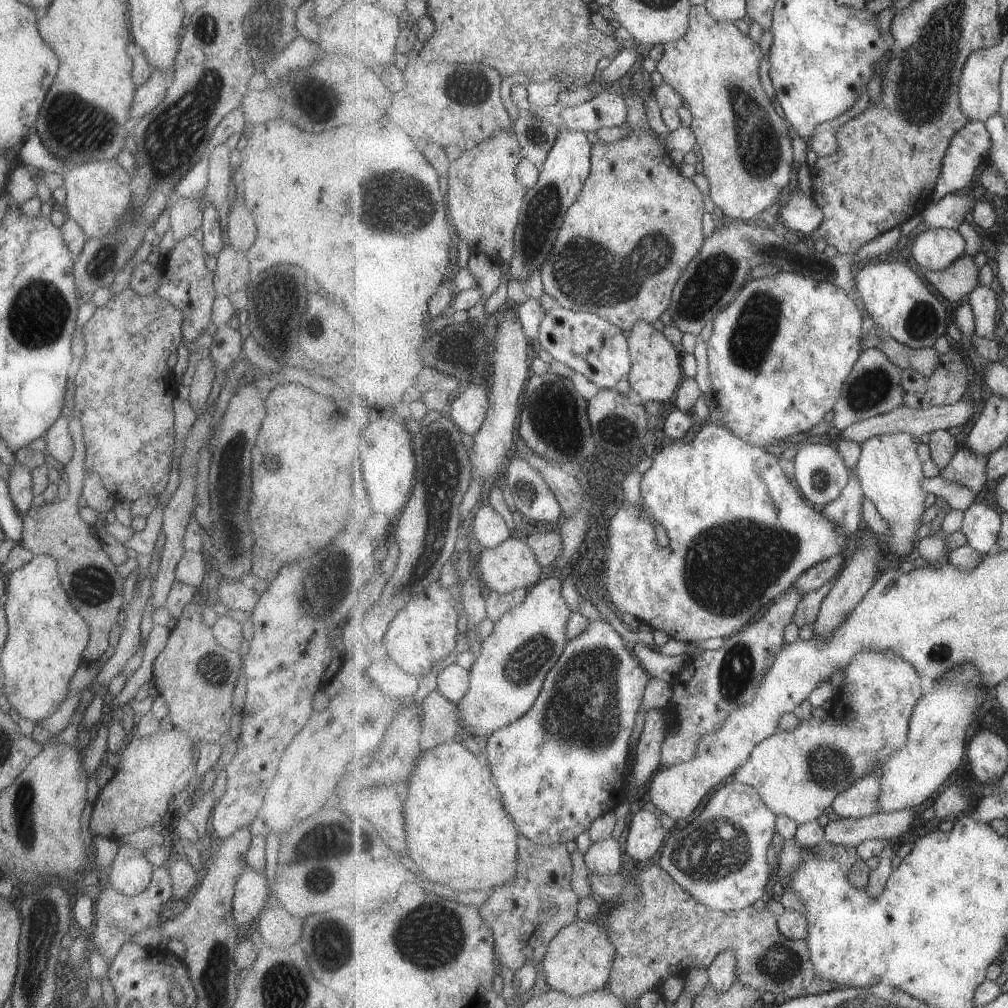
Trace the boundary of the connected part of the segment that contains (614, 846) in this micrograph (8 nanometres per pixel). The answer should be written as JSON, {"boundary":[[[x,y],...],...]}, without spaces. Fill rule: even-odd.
{"boundary":[[[609,835],[605,840],[591,844],[584,854],[584,862],[593,874],[616,875],[625,868],[623,855],[621,842]]]}

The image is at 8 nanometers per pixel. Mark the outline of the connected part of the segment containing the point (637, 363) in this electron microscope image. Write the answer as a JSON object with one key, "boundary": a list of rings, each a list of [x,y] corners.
{"boundary":[[[644,320],[635,323],[629,333],[630,351],[632,356],[632,369],[628,377],[631,390],[635,392],[643,402],[655,401],[665,404],[672,403],[676,392],[682,386],[685,378],[683,370],[684,361],[679,360],[679,354],[675,346],[667,340],[662,331],[657,330],[653,324]]]}

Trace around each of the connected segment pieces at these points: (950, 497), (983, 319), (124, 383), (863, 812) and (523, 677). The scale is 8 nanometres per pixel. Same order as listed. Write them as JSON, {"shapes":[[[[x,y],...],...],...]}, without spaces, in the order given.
{"shapes":[[[[941,474],[923,480],[923,488],[929,494],[934,494],[939,501],[947,502],[951,509],[966,511],[972,504],[975,504],[975,494],[971,488],[957,484],[957,482],[947,482],[941,478]]],[[[979,285],[969,296],[968,302],[975,312],[975,334],[987,340],[996,340],[995,329],[1000,324],[995,318],[999,310],[999,297],[989,285]]],[[[128,286],[121,290],[118,294],[107,300],[106,304],[101,307],[95,307],[92,316],[85,322],[81,328],[83,333],[83,340],[85,342],[85,352],[83,358],[76,363],[77,372],[72,381],[74,383],[74,396],[72,416],[77,418],[83,424],[83,440],[85,440],[85,468],[84,472],[97,472],[99,480],[103,484],[103,488],[107,488],[107,492],[119,500],[137,500],[141,496],[157,496],[165,488],[167,478],[169,478],[171,453],[173,448],[173,406],[171,403],[176,394],[177,380],[174,378],[172,369],[167,367],[167,358],[171,352],[175,352],[176,348],[181,345],[182,334],[181,312],[173,308],[171,304],[163,302],[156,294],[149,294],[149,296],[137,296],[133,290]]],[[[871,774],[857,784],[853,784],[847,792],[842,792],[831,807],[831,814],[846,819],[860,819],[879,814],[879,792],[881,780],[877,774]]],[[[558,573],[530,587],[525,602],[517,608],[508,610],[505,616],[495,623],[493,634],[481,643],[480,654],[470,669],[469,692],[457,706],[465,735],[472,735],[475,740],[482,738],[487,741],[487,738],[497,729],[513,724],[515,720],[519,720],[533,708],[541,694],[545,678],[559,662],[569,642],[566,638],[565,627],[573,612],[563,596],[563,583],[563,575]]]]}

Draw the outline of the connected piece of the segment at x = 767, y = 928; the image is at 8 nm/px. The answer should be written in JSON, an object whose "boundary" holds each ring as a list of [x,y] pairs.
{"boundary":[[[653,861],[653,866],[646,864],[635,875],[635,884],[639,884],[641,891],[639,901],[625,898],[601,922],[618,953],[607,985],[629,1007],[647,990],[659,991],[657,988],[669,976],[684,978],[693,968],[708,969],[715,958],[727,950],[735,950],[737,976],[741,982],[757,988],[761,994],[772,992],[791,999],[846,988],[843,984],[823,980],[823,976],[815,972],[807,941],[787,938],[779,928],[778,916],[767,909],[747,907],[741,912],[721,912],[701,904],[657,861]]]}

